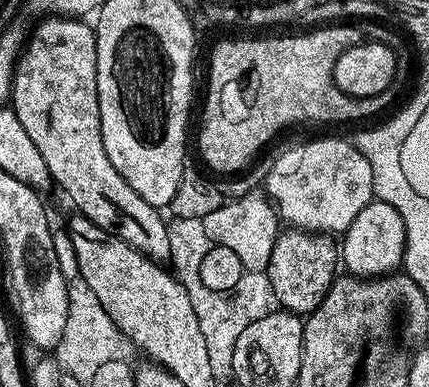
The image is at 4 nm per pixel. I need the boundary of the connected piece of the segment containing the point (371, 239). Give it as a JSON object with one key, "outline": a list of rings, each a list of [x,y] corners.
{"outline":[[[368,202],[364,211],[352,219],[340,241],[340,261],[347,274],[359,279],[377,279],[387,276],[403,264],[406,255],[406,228],[404,219],[388,203]]]}

